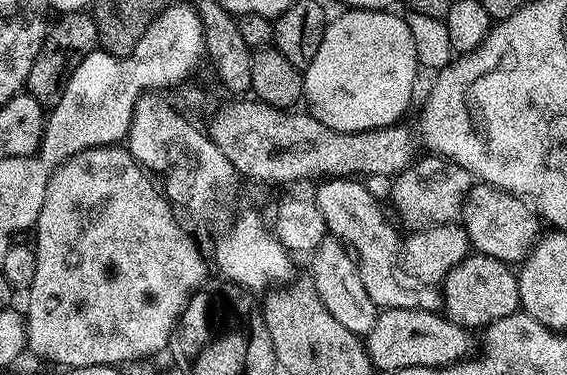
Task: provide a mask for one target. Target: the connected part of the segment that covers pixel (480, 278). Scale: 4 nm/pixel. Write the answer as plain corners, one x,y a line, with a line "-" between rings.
477,253
467,255
466,259
460,261
460,265
456,265
456,269
452,269
446,280
440,284
440,291
442,291
443,301
446,302
446,308
444,308
446,318
467,329
475,329
474,327
485,329
491,323
500,321
500,317
514,314
520,307
520,289
515,268
509,263
487,255

